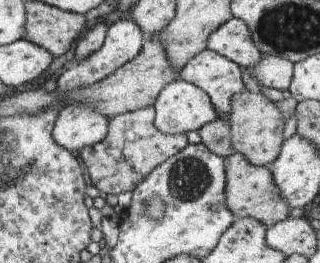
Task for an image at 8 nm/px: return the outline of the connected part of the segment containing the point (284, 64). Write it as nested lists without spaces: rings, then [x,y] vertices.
[[[263,55],[257,64],[247,67],[246,71],[259,82],[259,86],[282,91],[289,86],[292,68],[293,63],[289,60],[272,55]]]

